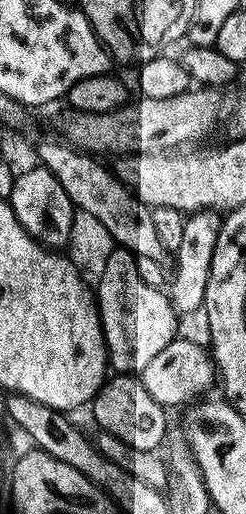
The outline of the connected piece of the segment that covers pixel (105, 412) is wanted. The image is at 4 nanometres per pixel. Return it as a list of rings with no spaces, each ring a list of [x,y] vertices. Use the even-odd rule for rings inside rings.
[[[118,372],[113,376],[107,377],[106,381],[102,384],[102,389],[99,390],[96,397],[94,397],[92,409],[94,409],[95,420],[102,425],[101,429],[105,431],[105,433],[116,436],[124,444],[128,444],[131,450],[157,451],[167,439],[167,411],[160,404],[156,404],[156,400],[152,400],[152,396],[148,396],[141,377],[135,376],[133,373]]]

